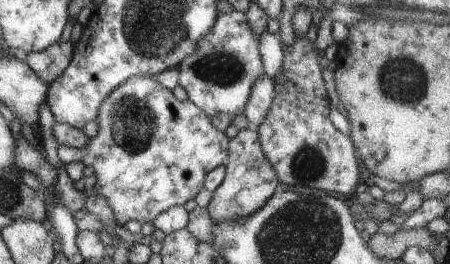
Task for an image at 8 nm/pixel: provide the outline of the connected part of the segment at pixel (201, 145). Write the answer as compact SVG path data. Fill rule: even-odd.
M134 75L119 84L103 100L96 121L99 126L97 135L89 139L82 150L58 145L57 154L61 164L82 161L85 168L92 170L92 188L107 199L120 226L129 220L137 220L141 225L152 222L170 207L184 205L196 198L202 190L206 174L217 166L225 165L229 157L230 138L217 129L212 118L190 99L180 101L170 89L150 75Z

